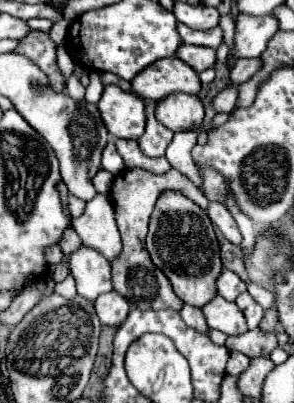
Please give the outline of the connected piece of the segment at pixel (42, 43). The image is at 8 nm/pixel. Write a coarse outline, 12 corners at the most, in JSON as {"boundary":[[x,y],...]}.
{"boundary":[[32,31],[16,51],[46,71],[54,89],[66,79],[56,63],[56,47],[48,33]]}

